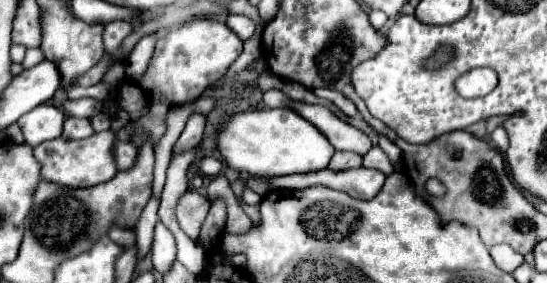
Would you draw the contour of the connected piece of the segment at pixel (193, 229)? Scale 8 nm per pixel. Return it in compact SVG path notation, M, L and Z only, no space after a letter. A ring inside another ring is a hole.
M188 189L186 195L182 195L176 205L176 219L182 227L182 231L188 233L192 239L196 239L198 229L204 223L208 209L210 209L210 201L204 195L200 195L198 191Z

